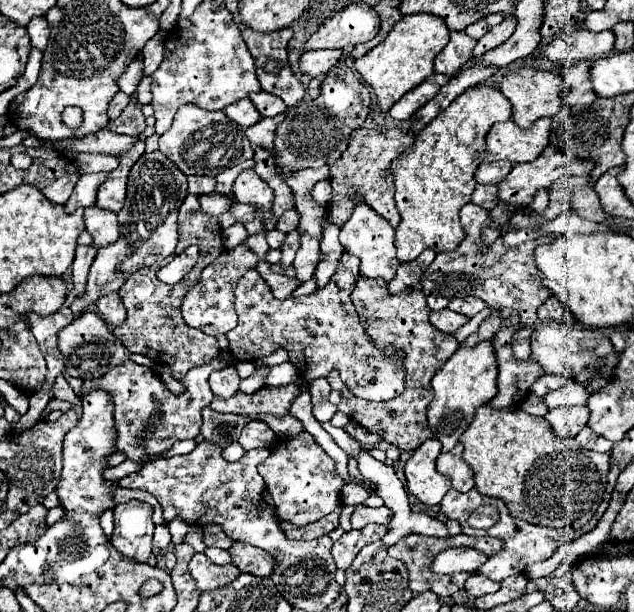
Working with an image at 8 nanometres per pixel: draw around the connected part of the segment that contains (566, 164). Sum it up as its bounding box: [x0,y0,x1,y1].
[498,147,592,209]

